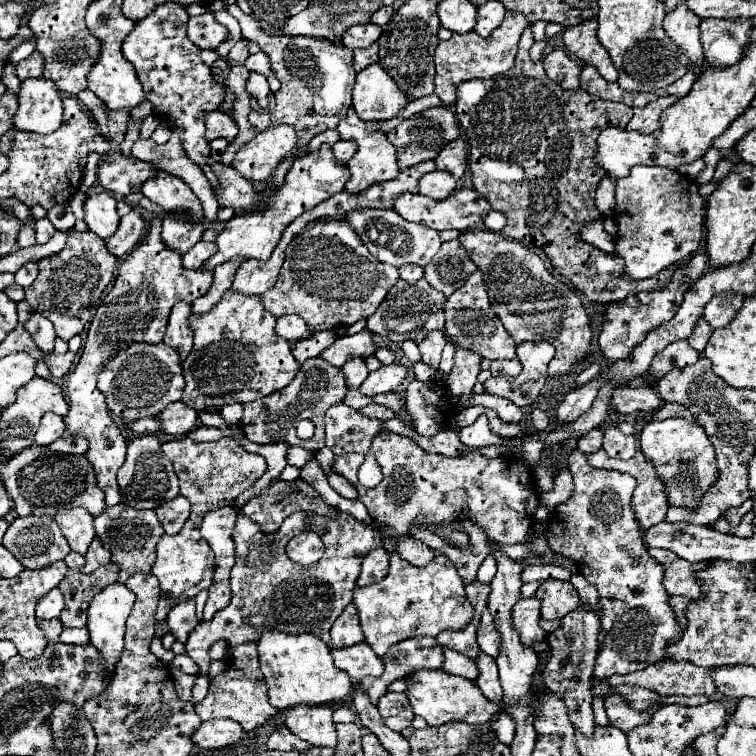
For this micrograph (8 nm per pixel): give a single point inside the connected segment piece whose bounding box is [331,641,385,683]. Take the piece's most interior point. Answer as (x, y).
(360, 660)

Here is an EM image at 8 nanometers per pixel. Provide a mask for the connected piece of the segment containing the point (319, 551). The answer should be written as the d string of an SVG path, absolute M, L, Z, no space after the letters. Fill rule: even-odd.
M307 531L307 533L293 537L287 543L287 557L301 567L317 563L323 557L323 543L319 535L313 531Z

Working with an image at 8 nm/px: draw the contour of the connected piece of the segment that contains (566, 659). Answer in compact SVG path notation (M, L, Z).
M579 605L575 607L569 615L561 619L561 627L551 631L547 635L549 647L551 647L551 657L547 667L543 669L543 683L553 695L561 695L567 709L571 723L577 731L581 731L587 739L593 737L595 721L593 721L593 711L591 711L591 689L593 689L593 667L595 667L595 657L597 657L597 637L601 631L601 621L599 615L589 607L589 605Z

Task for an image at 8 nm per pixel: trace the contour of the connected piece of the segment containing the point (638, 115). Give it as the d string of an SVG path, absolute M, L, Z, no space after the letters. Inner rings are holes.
M663 95L651 103L647 103L645 107L637 107L633 109L633 117L627 125L629 131L637 131L637 133L653 133L659 127L659 115L665 107L673 105L677 101L677 95Z

